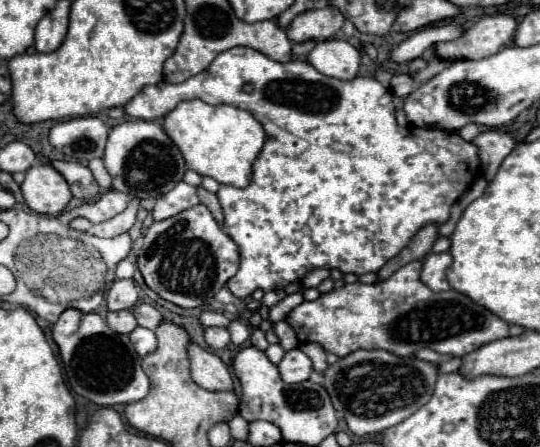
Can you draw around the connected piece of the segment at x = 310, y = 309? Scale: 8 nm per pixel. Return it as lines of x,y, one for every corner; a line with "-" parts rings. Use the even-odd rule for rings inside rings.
411,261
389,279
373,285
353,283
323,293
315,301
297,305
285,321
295,329
301,343
315,341
337,357
347,357
357,349
383,349
397,357
415,357
423,347
437,353
463,357
487,341
509,335
509,325
489,309
477,305
459,291
431,291
421,281
423,261

